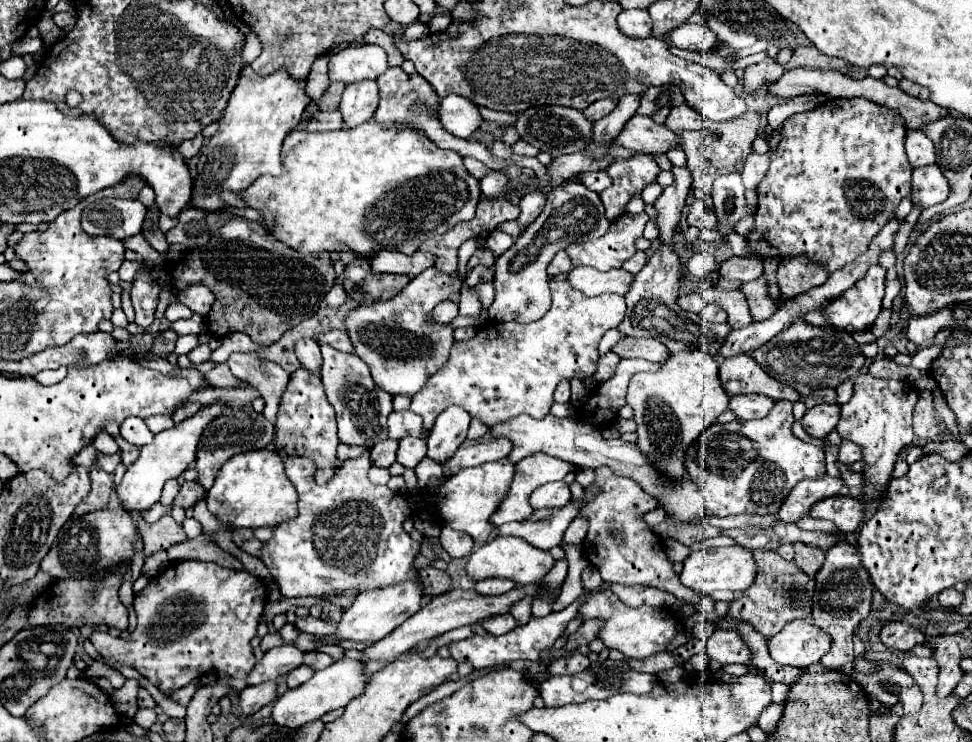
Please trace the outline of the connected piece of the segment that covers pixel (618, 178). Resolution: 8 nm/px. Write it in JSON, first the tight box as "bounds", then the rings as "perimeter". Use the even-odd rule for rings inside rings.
{"bounds":[600,153,660,221],"perimeter":[[[636,153],[628,159],[614,159],[612,165],[608,167],[608,175],[612,177],[612,187],[600,193],[608,221],[620,217],[630,197],[640,193],[646,185],[654,183],[658,173],[660,167],[654,163],[652,155],[646,153]]]}

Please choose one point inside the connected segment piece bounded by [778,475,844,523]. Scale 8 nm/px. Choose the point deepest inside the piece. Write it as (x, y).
(804, 495)

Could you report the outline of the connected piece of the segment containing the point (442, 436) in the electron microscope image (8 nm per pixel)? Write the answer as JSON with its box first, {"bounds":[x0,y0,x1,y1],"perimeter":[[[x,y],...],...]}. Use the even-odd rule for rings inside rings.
{"bounds":[428,407,470,463],"perimeter":[[[448,407],[438,419],[428,437],[428,457],[436,463],[452,459],[460,443],[464,443],[470,425],[470,415],[460,407]]]}

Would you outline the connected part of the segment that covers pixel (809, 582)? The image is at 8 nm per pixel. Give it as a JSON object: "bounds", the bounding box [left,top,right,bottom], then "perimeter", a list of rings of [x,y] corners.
{"bounds":[728,549,814,639],"perimeter":[[[754,549],[754,561],[758,565],[756,583],[748,591],[744,591],[738,599],[730,603],[728,615],[746,623],[752,623],[756,631],[760,631],[766,639],[776,635],[784,627],[784,623],[792,619],[806,619],[812,611],[812,595],[814,595],[814,579],[810,579],[804,571],[800,571],[792,561],[784,561],[776,551],[770,549]]]}

